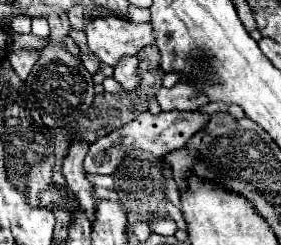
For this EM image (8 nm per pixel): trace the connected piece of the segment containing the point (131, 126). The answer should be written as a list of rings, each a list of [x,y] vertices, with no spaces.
[[[141,112],[133,122],[121,126],[119,130],[107,134],[105,138],[99,138],[89,146],[89,152],[85,156],[85,172],[89,174],[115,174],[121,162],[127,158],[129,152],[133,150],[147,150],[155,158],[161,158],[163,154],[183,148],[185,142],[199,132],[207,124],[209,116],[201,112],[159,112],[153,116],[151,112]]]

